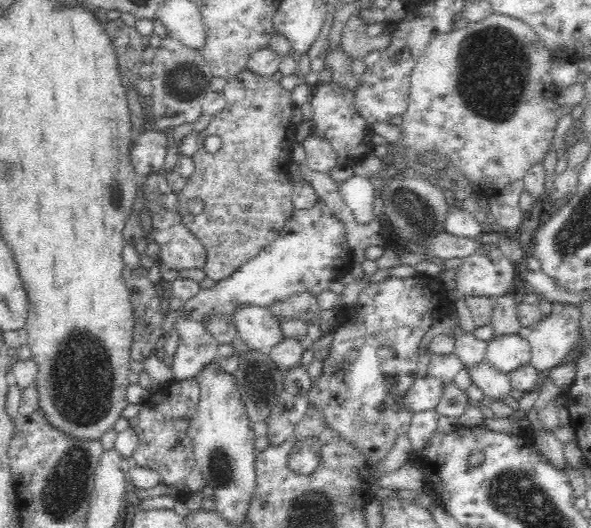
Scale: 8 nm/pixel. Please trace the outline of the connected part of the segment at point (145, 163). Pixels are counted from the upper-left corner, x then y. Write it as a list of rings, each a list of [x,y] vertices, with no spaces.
[[[145,130],[132,140],[134,145],[130,156],[136,172],[142,177],[155,172],[161,173],[170,147],[170,136],[159,131]]]

